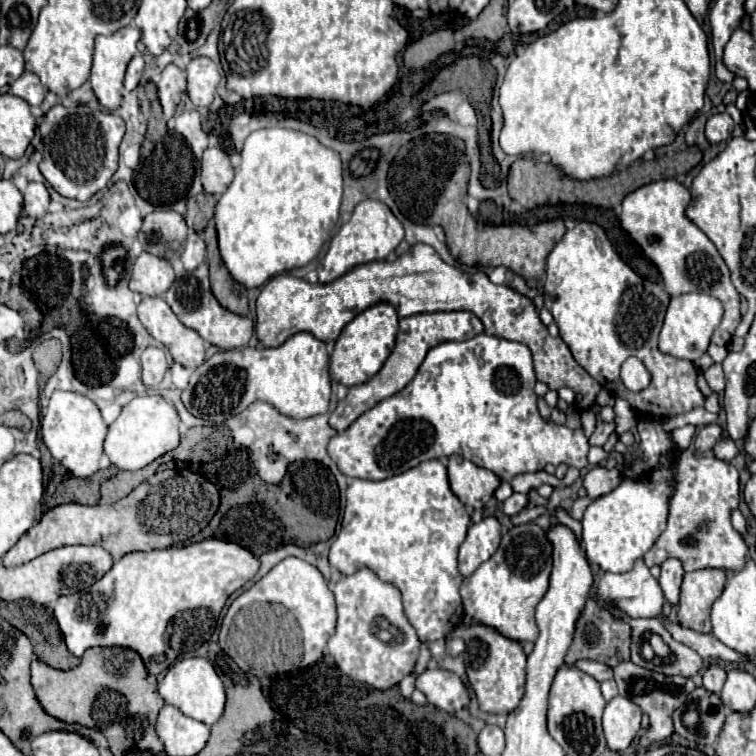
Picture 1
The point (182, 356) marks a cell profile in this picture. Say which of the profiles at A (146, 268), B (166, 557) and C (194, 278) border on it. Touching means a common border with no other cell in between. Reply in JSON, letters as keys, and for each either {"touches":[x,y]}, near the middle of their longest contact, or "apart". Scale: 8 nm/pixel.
{"A":{"touches":[153,295]},"B":"apart","C":{"touches":[178,317]}}

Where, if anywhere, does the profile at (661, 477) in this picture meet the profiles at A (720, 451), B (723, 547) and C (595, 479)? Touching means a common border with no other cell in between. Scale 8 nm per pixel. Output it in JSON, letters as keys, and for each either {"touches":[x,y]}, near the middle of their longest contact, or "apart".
{"A":"apart","B":{"touches":[668,503]},"C":{"touches":[611,489]}}

